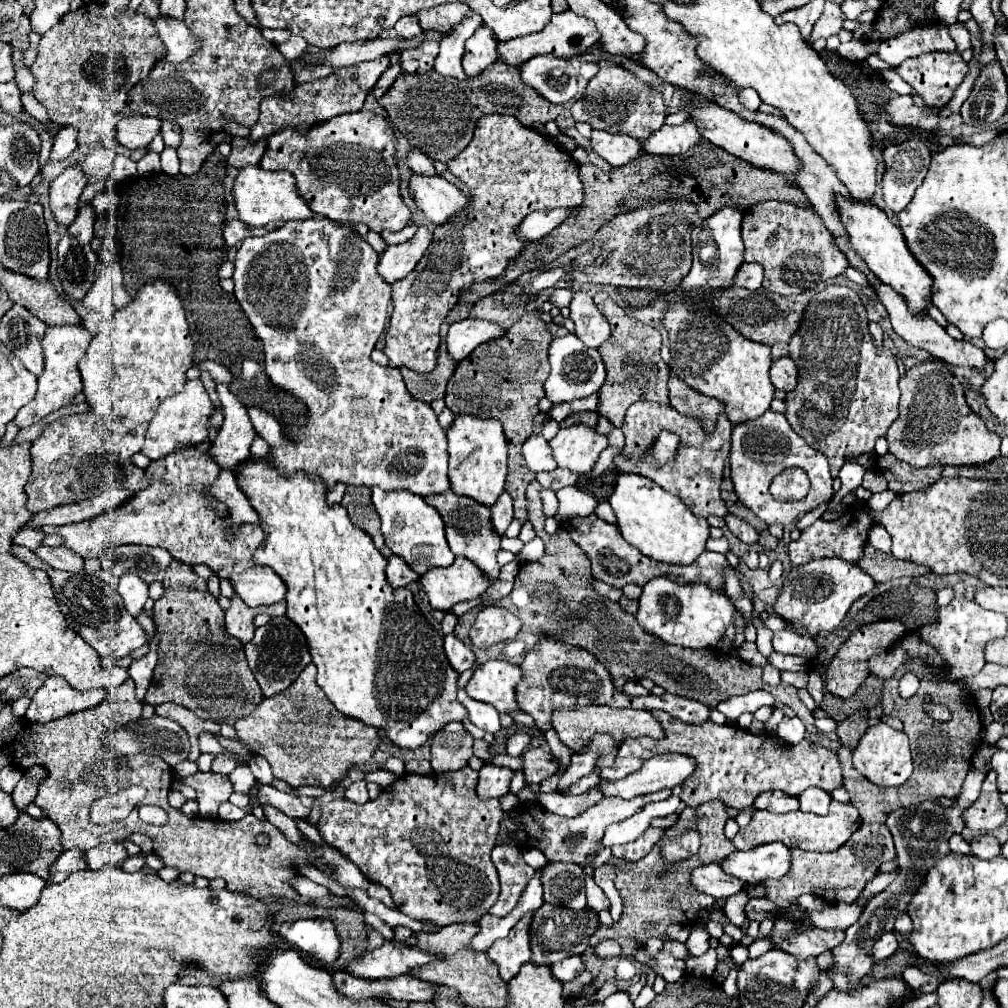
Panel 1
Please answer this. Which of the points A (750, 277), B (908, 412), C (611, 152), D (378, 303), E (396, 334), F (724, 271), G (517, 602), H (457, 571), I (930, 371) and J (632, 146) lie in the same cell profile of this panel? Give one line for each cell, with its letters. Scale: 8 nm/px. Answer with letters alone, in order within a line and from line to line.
A
B I
C J
D
E
F
G
H

